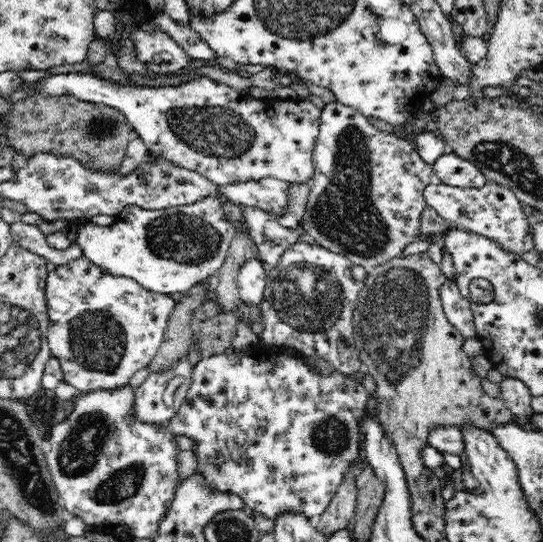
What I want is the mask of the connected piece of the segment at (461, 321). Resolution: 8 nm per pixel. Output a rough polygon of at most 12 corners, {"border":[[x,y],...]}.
{"border":[[456,280],[442,283],[440,299],[453,328],[477,338],[471,303]]}

